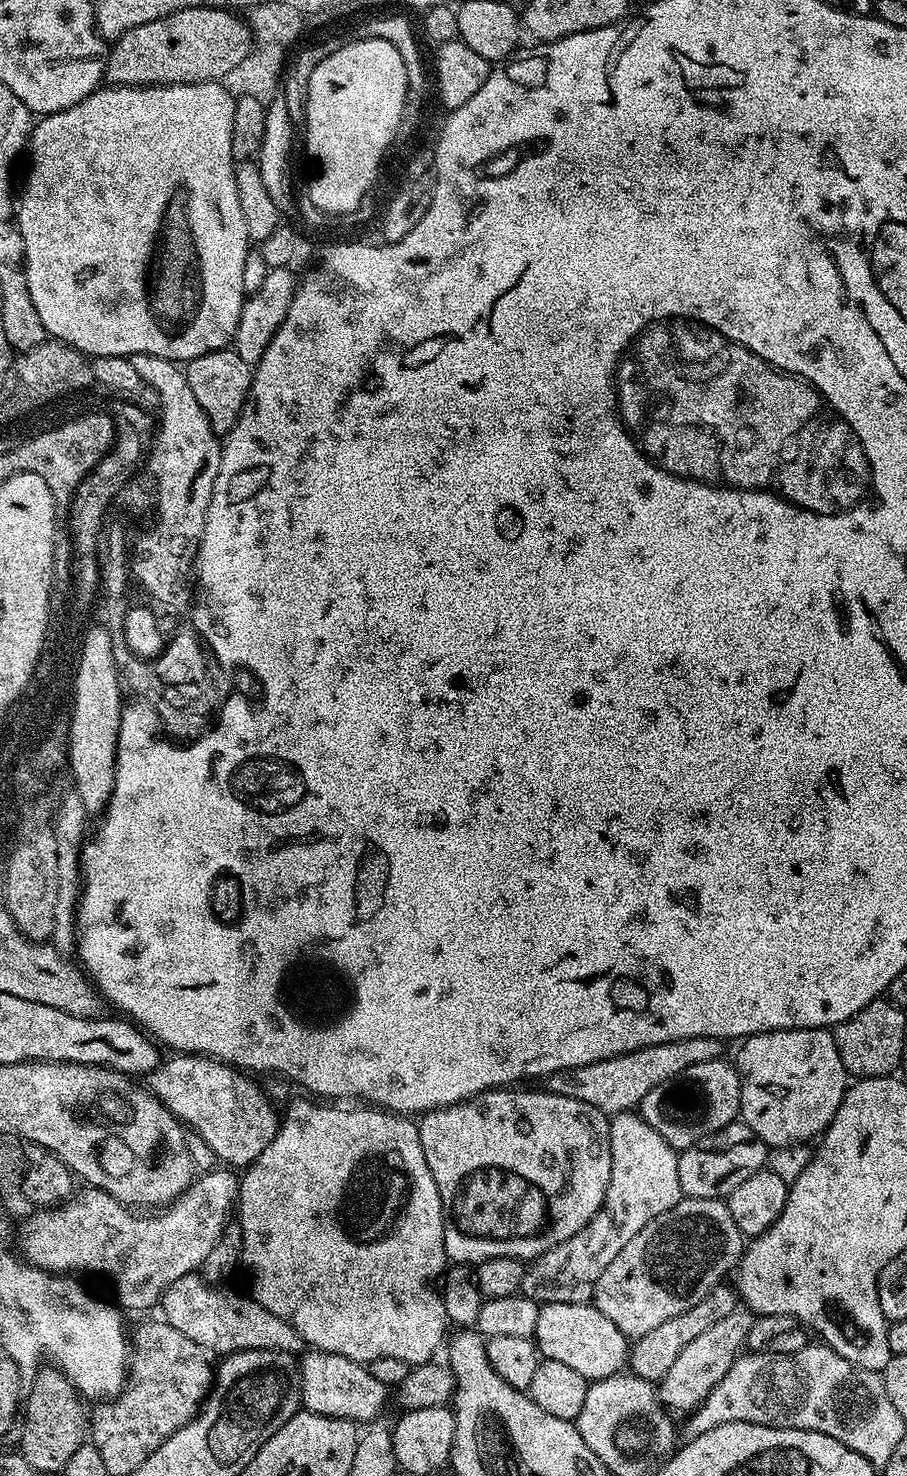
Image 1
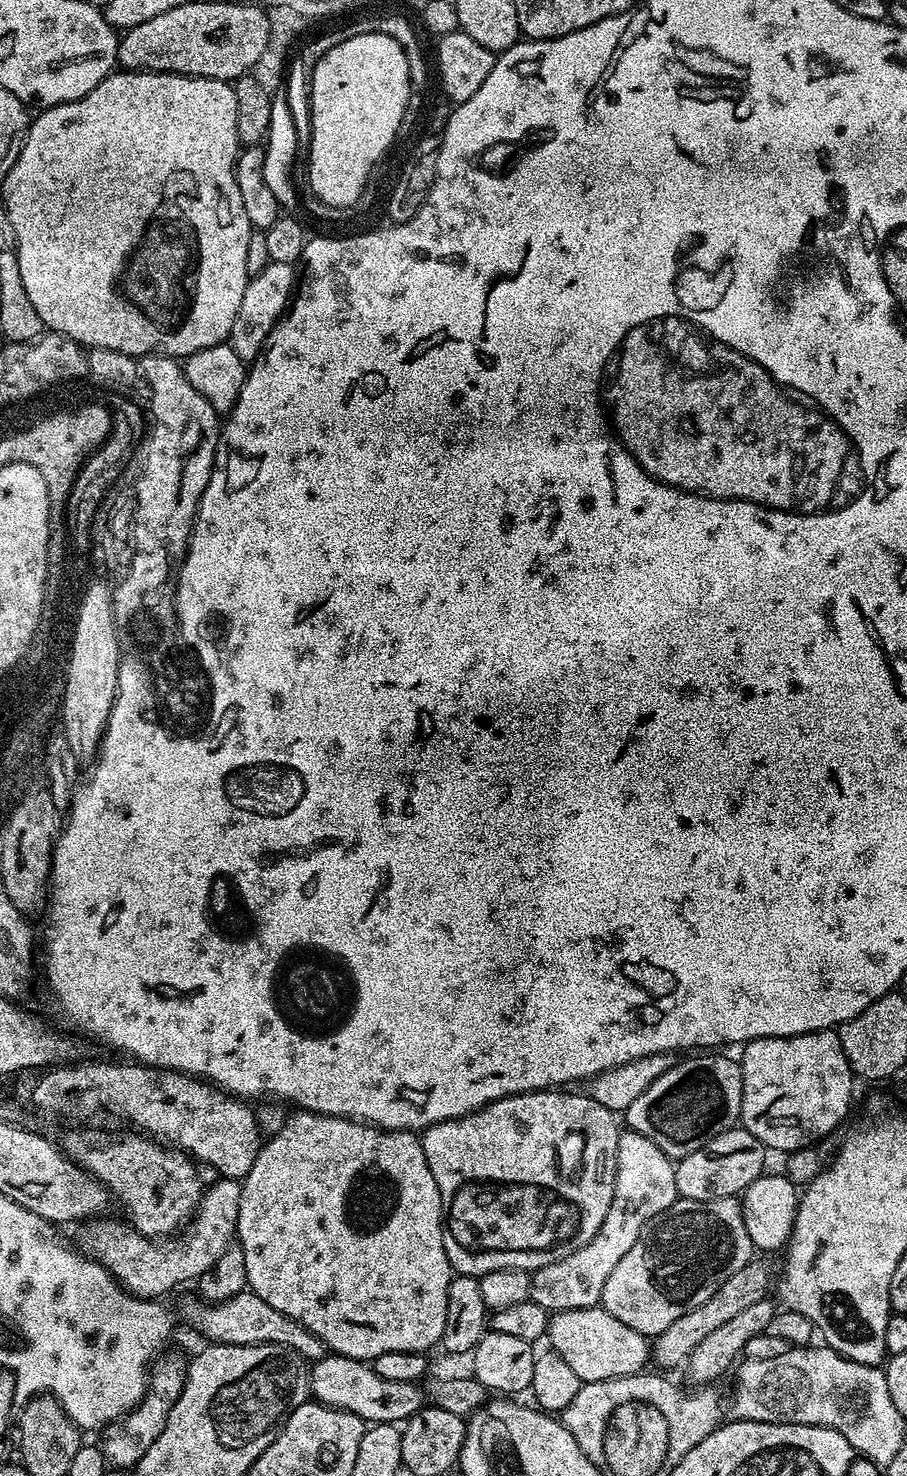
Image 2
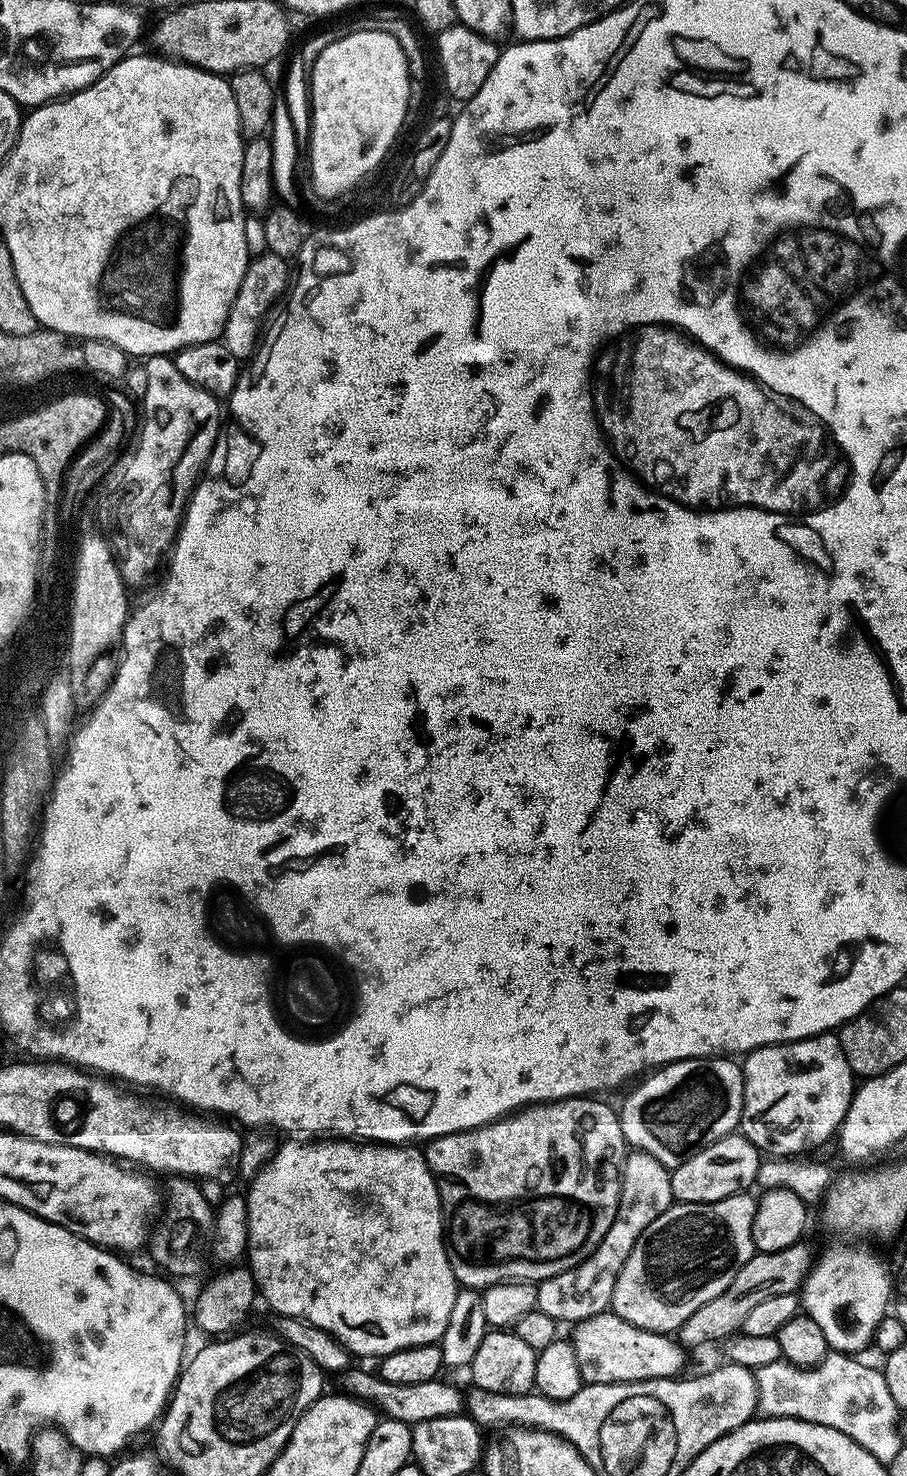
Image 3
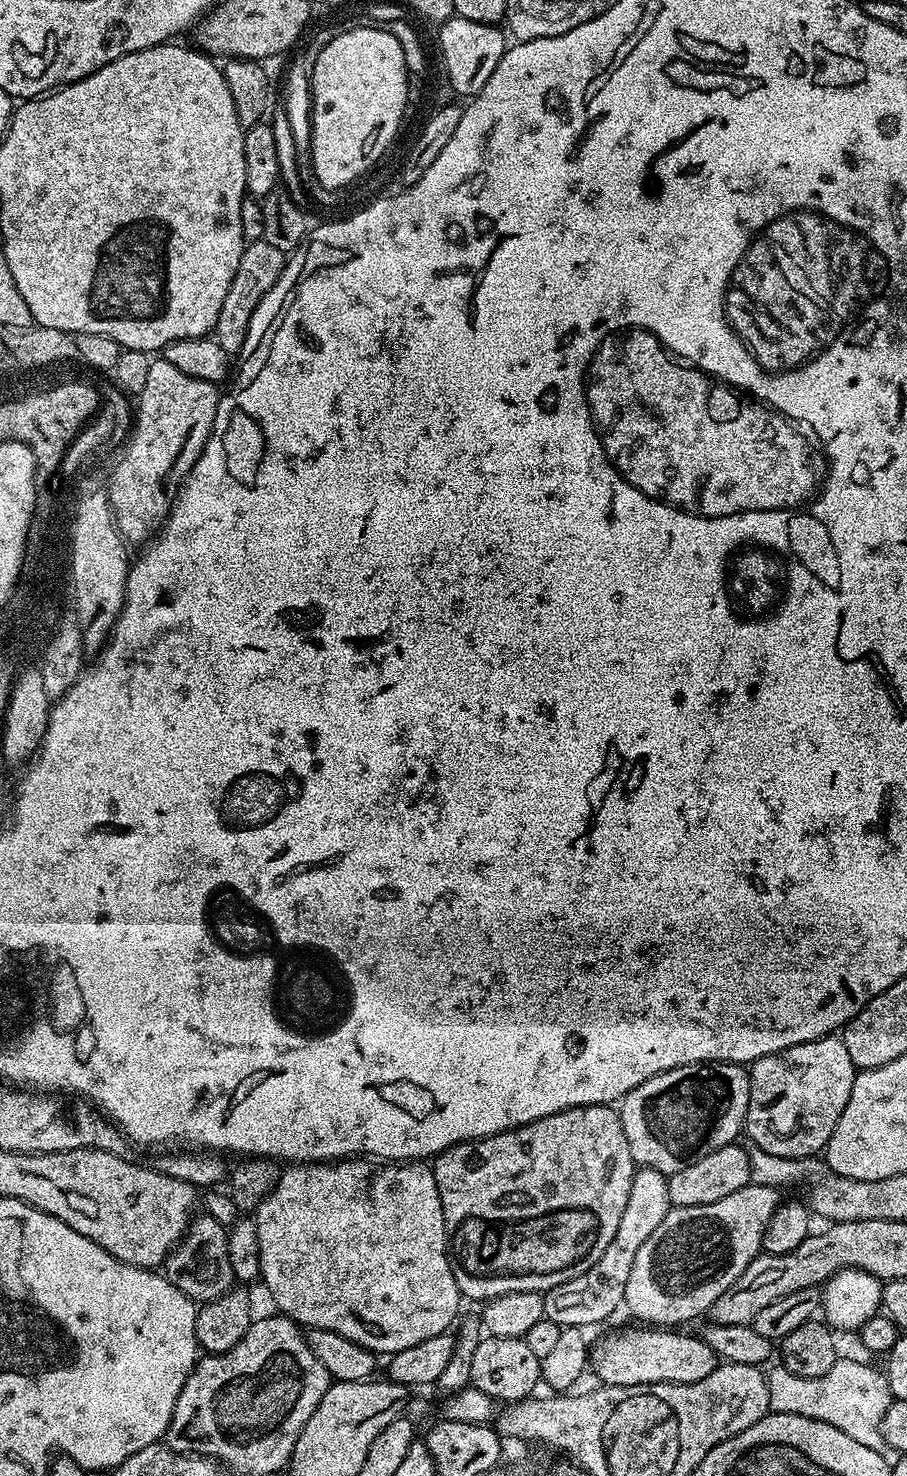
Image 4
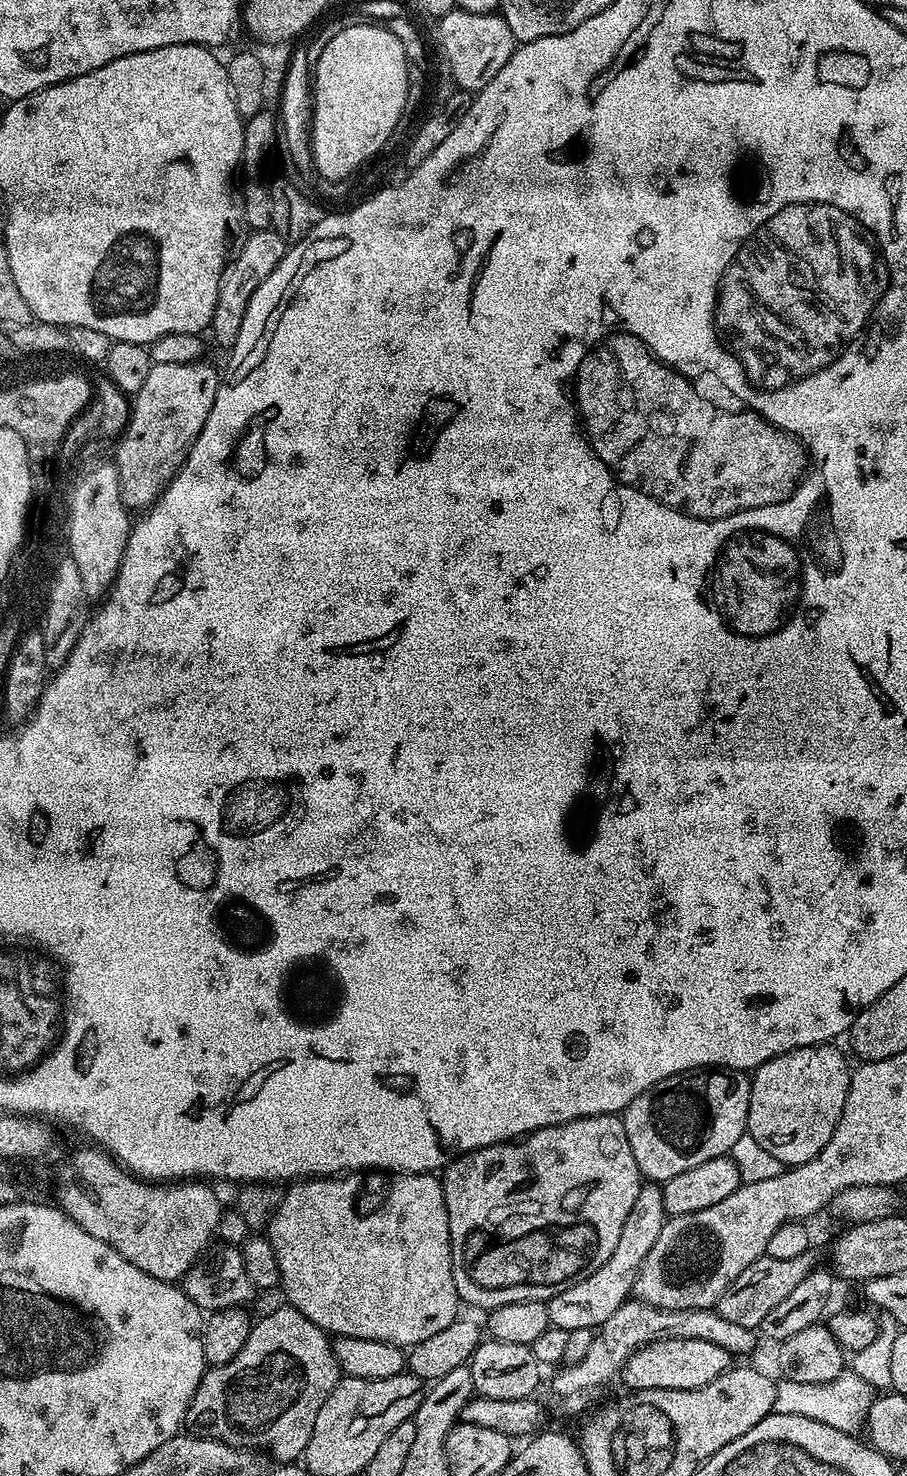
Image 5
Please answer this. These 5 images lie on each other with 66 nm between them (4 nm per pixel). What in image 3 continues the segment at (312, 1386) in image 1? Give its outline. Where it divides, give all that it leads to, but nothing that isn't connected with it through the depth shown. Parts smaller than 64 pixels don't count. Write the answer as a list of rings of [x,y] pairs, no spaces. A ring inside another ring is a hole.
[[[352,1366],[343,1373],[342,1380],[343,1391],[347,1395],[371,1402],[389,1420],[401,1420],[410,1425],[426,1422],[430,1418],[457,1415],[466,1404],[465,1393],[459,1392],[452,1384],[443,1384],[443,1379],[440,1378],[430,1382],[414,1382],[414,1386],[398,1386],[386,1382],[375,1371],[363,1372],[362,1369]]]

